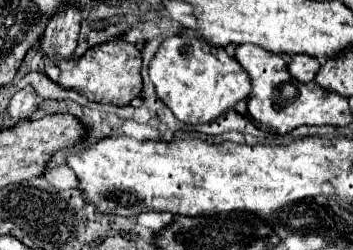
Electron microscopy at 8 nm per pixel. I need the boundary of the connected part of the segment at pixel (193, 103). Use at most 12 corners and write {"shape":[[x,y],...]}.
{"shape":[[184,35],[160,43],[148,75],[192,125],[250,93],[224,49]]}

